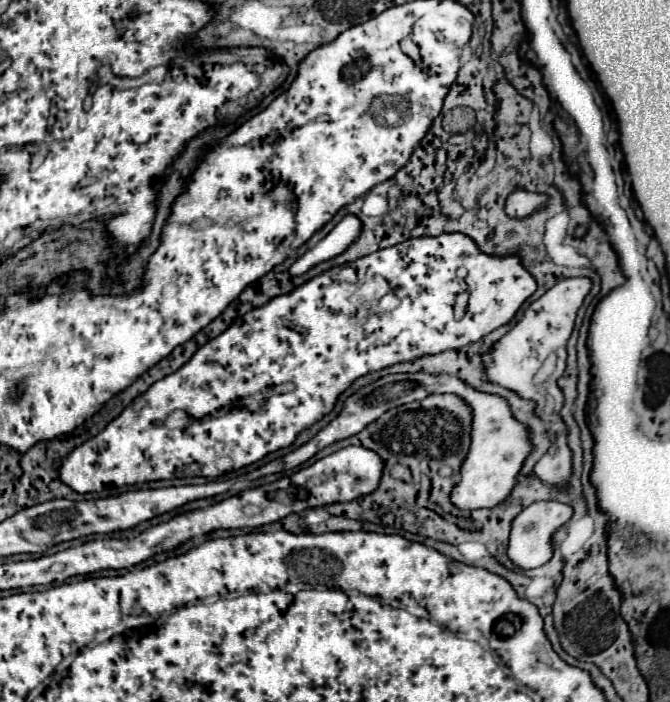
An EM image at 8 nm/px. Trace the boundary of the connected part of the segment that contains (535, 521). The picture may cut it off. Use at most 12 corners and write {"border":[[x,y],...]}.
{"border":[[535,502],[511,524],[507,556],[519,568],[551,558],[551,536],[573,514]]}

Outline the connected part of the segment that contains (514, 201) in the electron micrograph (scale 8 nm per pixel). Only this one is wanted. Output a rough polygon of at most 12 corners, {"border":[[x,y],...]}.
{"border":[[515,190],[507,214],[525,218],[543,204],[543,194]]}

